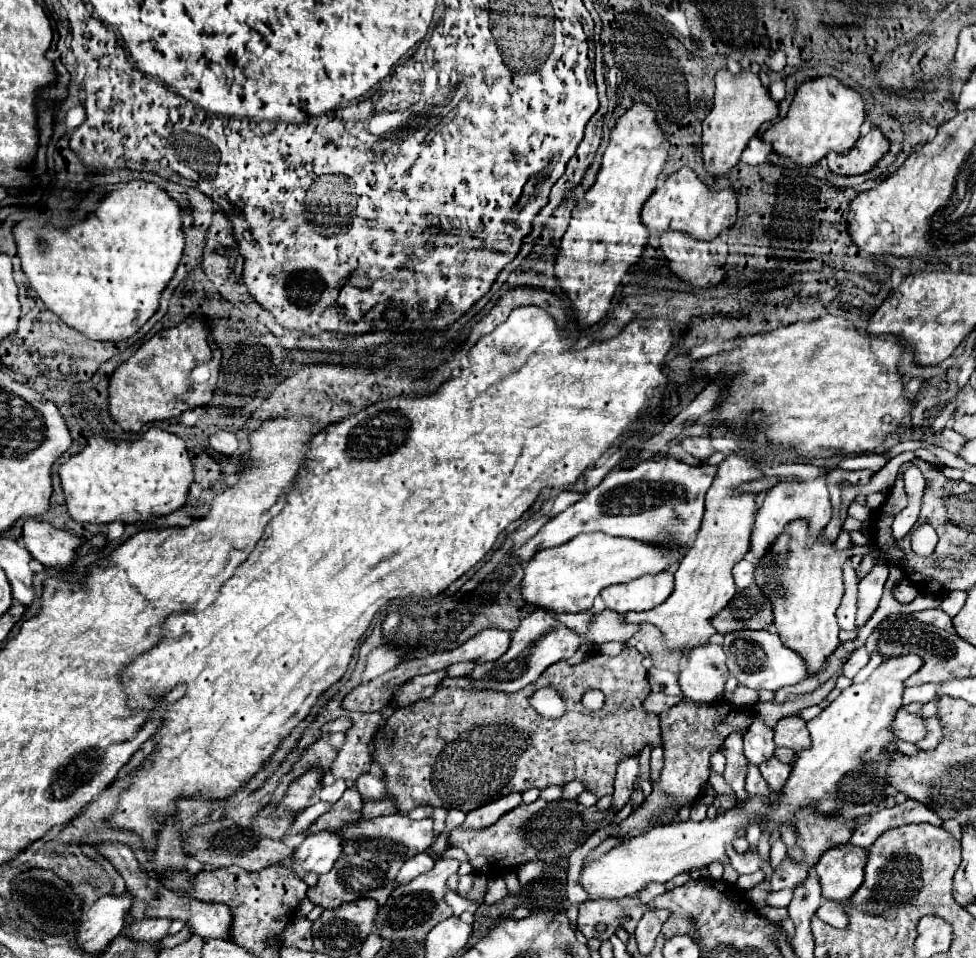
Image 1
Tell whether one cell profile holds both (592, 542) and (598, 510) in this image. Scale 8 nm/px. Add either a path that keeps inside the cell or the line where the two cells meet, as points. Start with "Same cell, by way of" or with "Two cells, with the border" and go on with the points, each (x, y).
Two cells, with the border (522, 564), (529, 561), (537, 551), (564, 545), (567, 541), (581, 533), (603, 532), (613, 537), (636, 539), (657, 547), (672, 550)

